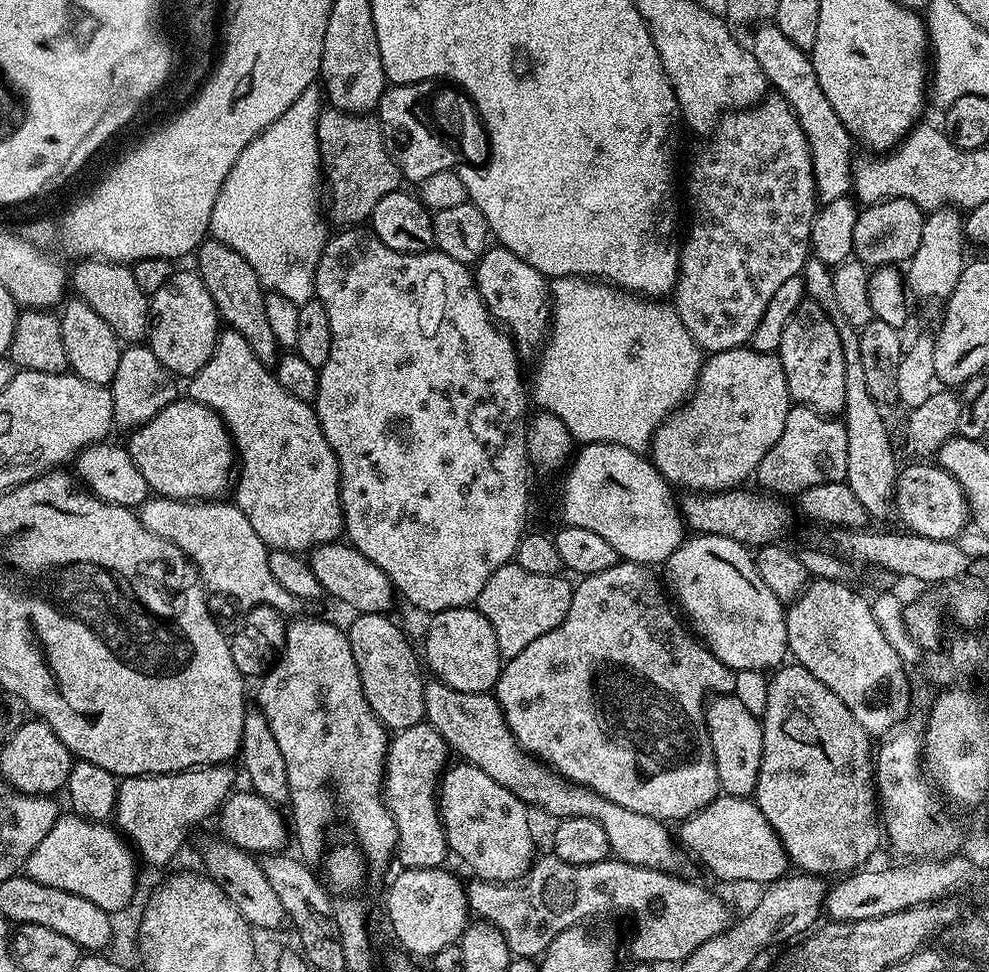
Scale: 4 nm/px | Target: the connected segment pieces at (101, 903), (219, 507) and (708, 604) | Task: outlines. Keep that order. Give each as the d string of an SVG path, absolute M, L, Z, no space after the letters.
M62 814L38 842L26 865L31 880L78 894L109 914L122 910L136 890L138 860L129 841L111 823Z
M156 496L140 505L138 515L146 530L158 534L158 538L185 552L200 573L205 589L209 593L217 592L216 597L211 597L210 607L221 621L230 619L235 612L249 612L259 604L285 614L302 608L302 601L290 594L286 586L278 586L266 559L266 545L262 538L258 538L258 534L254 534L250 518L246 518L246 514L242 514L235 503L220 503L224 502L171 500L165 496Z
M692 534L678 546L678 550L674 550L674 554L670 554L667 568L668 580L672 583L671 595L674 600L676 595L679 611L686 620L688 615L687 623L694 629L695 635L727 668L740 674L760 674L765 671L763 668L775 670L785 663L789 655L785 605L774 598L766 582L762 582L753 553L745 545L728 536Z

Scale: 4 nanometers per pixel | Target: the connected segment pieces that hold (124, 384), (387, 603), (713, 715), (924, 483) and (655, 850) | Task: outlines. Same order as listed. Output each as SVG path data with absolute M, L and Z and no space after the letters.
M147 346L125 347L118 358L118 370L110 385L112 419L115 427L135 430L153 420L167 404L173 404L178 399L175 383L177 384L177 381L172 373L164 369L162 362L158 362L158 358L154 358L151 348Z
M333 542L331 544L320 544L313 548L307 557L308 564L314 570L314 578L324 587L325 593L344 604L349 604L353 613L383 612L391 613L392 596L394 589L390 578L370 558L363 556L357 548L349 546L344 542Z
M716 694L707 701L704 717L714 746L714 762L718 766L720 791L726 796L751 797L756 791L762 766L764 726L761 717L742 706L739 695Z
M916 462L909 468L901 467L894 489L894 512L900 515L905 529L917 536L935 540L956 540L964 527L969 527L970 517L964 491L954 477L939 463Z
M432 678L424 685L424 714L427 723L438 730L440 737L448 743L449 749L456 751L467 763L478 766L494 782L506 786L525 804L542 808L556 820L566 817L594 818L606 831L609 849L617 859L627 864L679 873L686 861L681 845L668 833L669 825L637 811L627 810L618 803L610 802L601 795L565 780L549 765L537 760L517 743L514 734L500 709L495 695L486 692L463 692L454 690L449 684Z

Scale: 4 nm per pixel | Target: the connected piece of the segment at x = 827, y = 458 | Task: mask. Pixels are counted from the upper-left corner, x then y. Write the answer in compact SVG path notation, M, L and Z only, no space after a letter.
M789 407L786 414L786 426L782 426L782 438L778 438L778 442L770 446L770 454L766 454L762 462L758 462L754 480L765 488L763 489L765 493L777 494L782 498L788 498L784 496L799 497L801 492L810 490L812 486L819 484L846 481L846 430L843 419L822 416L813 408Z

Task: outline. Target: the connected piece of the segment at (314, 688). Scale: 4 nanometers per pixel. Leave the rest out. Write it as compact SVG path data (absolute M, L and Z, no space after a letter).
M293 619L291 623L289 623L288 629L286 630L286 642L284 643L284 648L280 651L279 660L273 664L271 670L269 670L269 672L267 672L267 674L263 676L259 681L260 701L258 701L258 707L260 711L264 713L265 718L267 718L270 724L270 730L274 732L274 742L278 742L278 749L282 750L283 761L286 762L286 777L289 783L289 798L287 803L290 805L290 807L292 806L292 816L290 812L290 820L294 825L294 840L297 840L297 842L300 843L301 850L305 852L303 855L306 857L307 863L312 866L319 865L326 851L326 843L324 844L324 831L327 830L328 823L330 823L332 820L332 811L335 810L337 804L337 806L340 807L342 811L344 811L344 816L346 819L348 819L348 824L350 827L352 827L353 834L356 835L356 838L354 838L355 843L358 845L360 852L363 853L365 861L367 861L369 865L384 864L388 859L390 861L393 859L394 853L396 851L396 839L398 838L398 830L394 826L394 818L390 814L388 807L384 805L384 797L382 795L384 790L384 759L388 757L388 741L390 739L389 729L384 727L383 722L381 722L380 719L374 714L374 710L370 710L370 702L366 702L366 694L362 694L362 678L358 678L358 666L354 666L354 653L350 650L350 642L348 641L347 631L345 631L343 627L339 628L338 625L331 624L331 622L328 620L295 620L296 619Z

